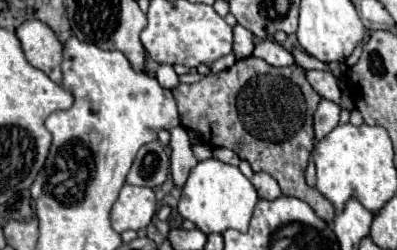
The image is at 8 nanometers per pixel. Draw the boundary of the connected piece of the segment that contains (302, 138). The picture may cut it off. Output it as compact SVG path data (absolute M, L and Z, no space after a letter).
M258 57L238 59L230 69L202 77L198 83L180 83L172 91L184 127L200 133L210 147L228 147L246 159L254 171L270 173L284 195L306 201L320 219L332 223L334 205L304 181L304 171L314 149L312 115L320 95L298 65L274 67Z

